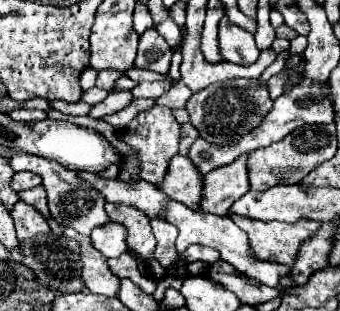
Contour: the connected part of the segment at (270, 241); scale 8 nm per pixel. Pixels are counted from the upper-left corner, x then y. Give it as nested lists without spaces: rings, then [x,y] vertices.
[[[229,215],[247,235],[249,247],[259,261],[291,265],[299,243],[313,235],[321,223],[311,219],[301,219],[297,223],[279,223],[279,221],[255,221],[241,215]]]

